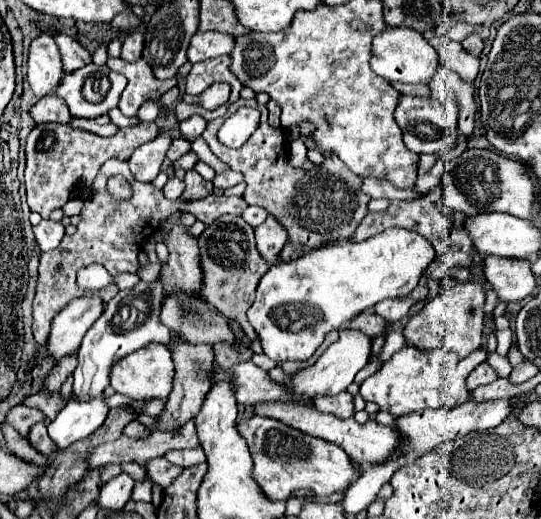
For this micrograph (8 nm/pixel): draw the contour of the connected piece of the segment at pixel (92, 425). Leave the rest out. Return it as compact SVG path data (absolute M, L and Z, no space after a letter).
M100 397L88 401L70 401L48 425L48 435L60 449L64 449L64 445L72 445L72 441L80 441L100 429L106 415L108 405L100 401Z

